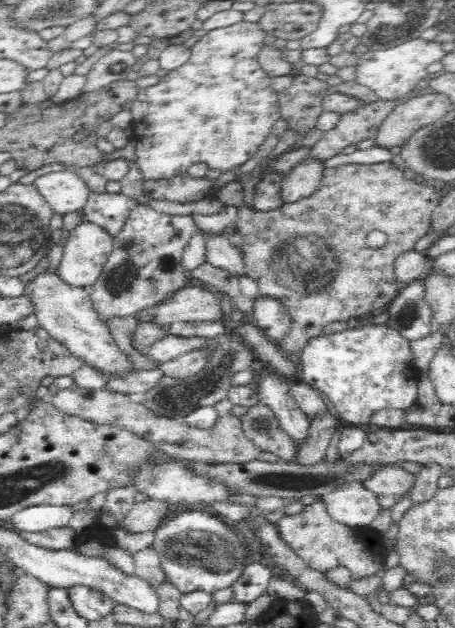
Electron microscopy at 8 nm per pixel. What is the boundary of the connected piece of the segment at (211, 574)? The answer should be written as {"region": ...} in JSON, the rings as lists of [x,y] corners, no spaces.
{"region":[[[203,510],[185,511],[155,531],[152,548],[159,554],[166,581],[182,593],[209,592],[231,587],[248,564],[248,555],[226,521]]]}

